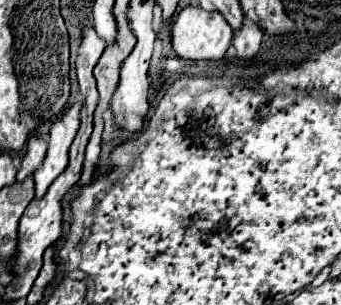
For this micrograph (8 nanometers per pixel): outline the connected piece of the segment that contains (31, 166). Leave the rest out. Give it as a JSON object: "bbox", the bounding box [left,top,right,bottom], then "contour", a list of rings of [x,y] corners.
{"bbox":[17,137,47,181],"contour":[[[31,137],[27,141],[27,147],[25,147],[25,157],[21,161],[21,169],[17,173],[17,181],[21,179],[27,179],[29,175],[35,175],[37,167],[41,167],[41,161],[45,161],[45,151],[47,151],[47,143],[43,139],[37,139],[37,137]]]}

